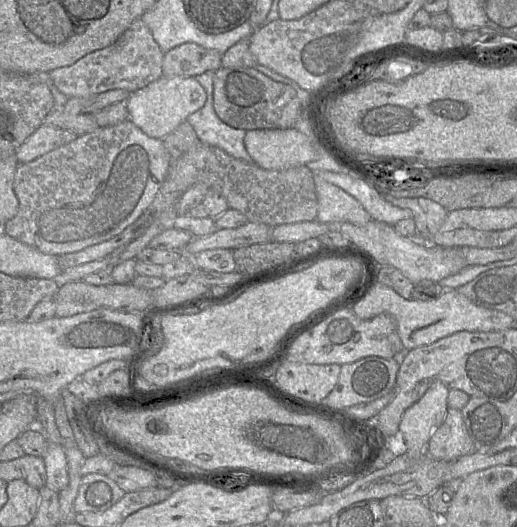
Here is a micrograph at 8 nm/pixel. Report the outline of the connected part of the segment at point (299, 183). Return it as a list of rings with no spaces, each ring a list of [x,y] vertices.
[[[200,142],[178,159],[171,162],[169,171],[150,207],[122,234],[102,243],[89,246],[81,251],[58,256],[62,270],[102,259],[118,249],[126,247],[131,241],[152,225],[154,220],[166,209],[176,204],[182,194],[194,184],[204,184],[219,190],[228,202],[229,208],[243,213],[248,221],[264,223],[271,227],[282,224],[315,220],[318,202],[314,176],[306,166],[268,170],[255,163],[249,164],[237,159],[224,150]]]

